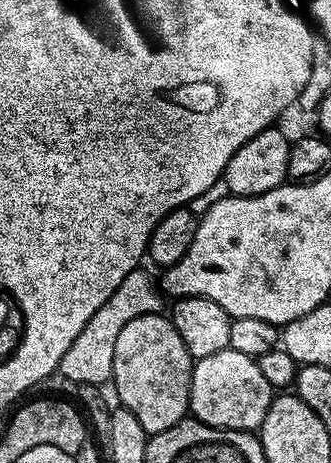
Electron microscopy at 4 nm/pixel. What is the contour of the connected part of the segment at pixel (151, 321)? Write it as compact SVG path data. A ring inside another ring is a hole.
M162 314L137 317L133 321L129 321L129 325L125 325L125 329L121 329L121 333L117 333L111 379L113 384L115 383L116 393L119 394L118 402L135 414L137 421L141 421L141 425L147 430L148 436L156 435L177 425L188 414L192 366L191 354L188 353L187 346L176 333L175 324Z

